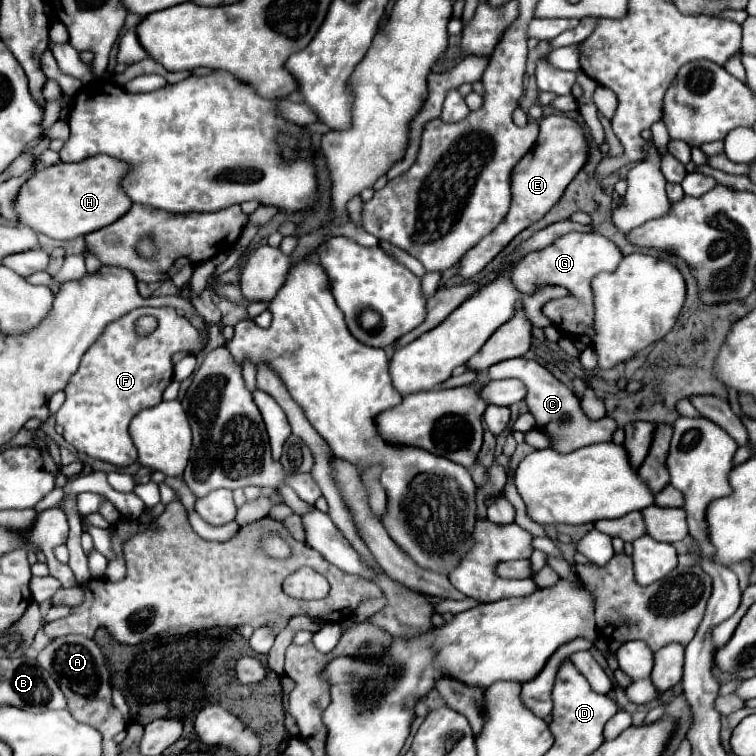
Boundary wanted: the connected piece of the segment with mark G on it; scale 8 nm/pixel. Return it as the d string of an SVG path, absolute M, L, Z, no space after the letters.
M567 233L559 237L553 245L533 251L527 257L523 257L515 269L513 269L513 283L517 285L519 291L529 293L533 287L549 283L549 285L563 285L571 291L571 297L555 299L545 305L545 315L547 319L557 327L557 331L571 341L579 341L579 337L595 337L595 327L593 327L593 289L591 289L591 279L597 273L611 273L617 269L619 261L623 259L619 247L599 235L599 233Z

